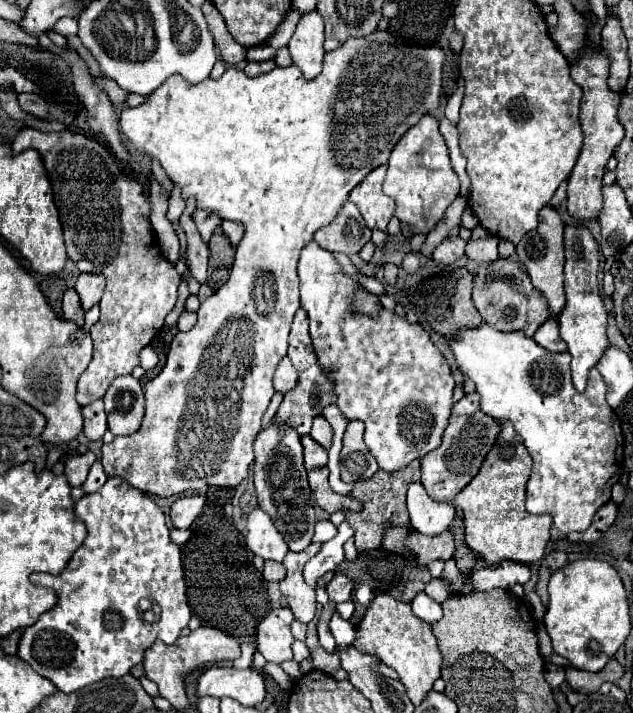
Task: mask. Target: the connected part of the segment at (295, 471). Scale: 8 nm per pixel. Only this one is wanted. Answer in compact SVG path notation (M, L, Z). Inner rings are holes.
M271 420L267 428L261 428L253 442L255 448L255 490L259 506L271 516L275 528L283 534L289 548L305 548L313 540L315 508L311 504L311 488L307 484L307 470L303 464L301 440L291 426Z

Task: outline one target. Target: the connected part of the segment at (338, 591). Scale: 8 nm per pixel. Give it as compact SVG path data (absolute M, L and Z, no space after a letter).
M335 574L335 578L327 584L327 594L331 602L339 604L351 598L351 590L353 590L353 582L343 576L343 574Z

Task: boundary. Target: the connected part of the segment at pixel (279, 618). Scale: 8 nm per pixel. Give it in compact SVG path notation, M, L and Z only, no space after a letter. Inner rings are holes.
M275 608L257 626L257 650L265 656L267 662L281 664L293 658L291 652L293 634L289 628L291 622L293 622L293 612L289 608Z

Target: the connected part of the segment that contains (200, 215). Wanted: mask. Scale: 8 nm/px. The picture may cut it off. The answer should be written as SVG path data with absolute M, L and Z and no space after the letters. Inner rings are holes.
M195 210L193 212L193 222L195 222L203 242L209 242L215 226L221 224L221 218L217 214L211 214L211 212L205 212L205 210Z

